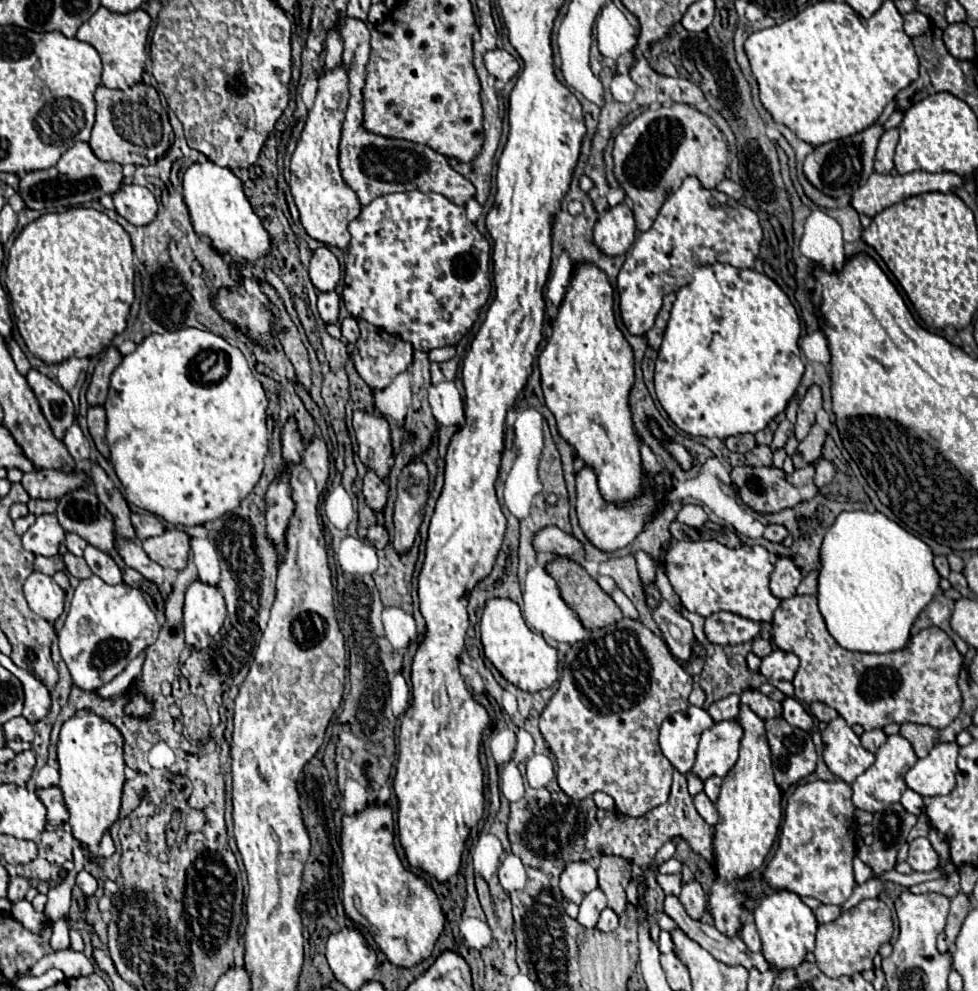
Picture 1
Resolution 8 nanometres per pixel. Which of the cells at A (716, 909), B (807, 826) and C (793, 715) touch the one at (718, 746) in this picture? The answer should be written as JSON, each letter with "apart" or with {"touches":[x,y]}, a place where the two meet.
{"A":{"touches":[738,750]},"B":"apart","C":"apart"}

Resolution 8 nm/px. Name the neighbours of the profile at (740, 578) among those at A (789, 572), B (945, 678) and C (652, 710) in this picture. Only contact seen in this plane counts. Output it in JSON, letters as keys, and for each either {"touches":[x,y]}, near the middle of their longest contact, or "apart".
{"A":{"touches":[769,582]},"B":{"touches":[774,611]},"C":"apart"}

